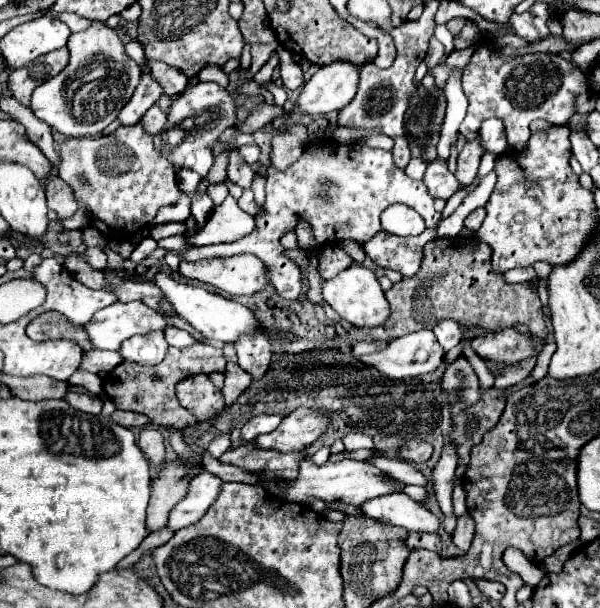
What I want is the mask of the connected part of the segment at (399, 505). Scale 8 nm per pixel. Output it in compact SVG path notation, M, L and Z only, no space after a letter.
M393 492L365 500L359 508L367 518L391 526L401 526L405 530L435 532L439 528L439 520L427 508L417 504L403 492Z

